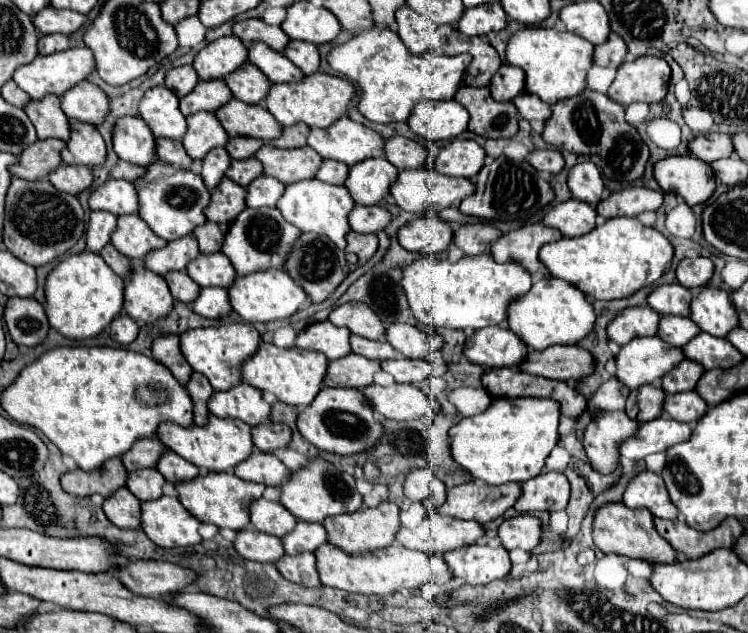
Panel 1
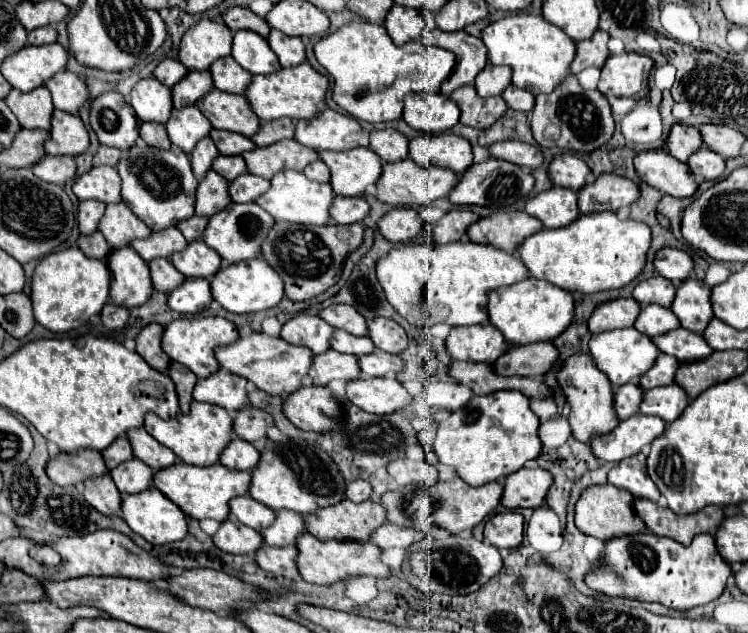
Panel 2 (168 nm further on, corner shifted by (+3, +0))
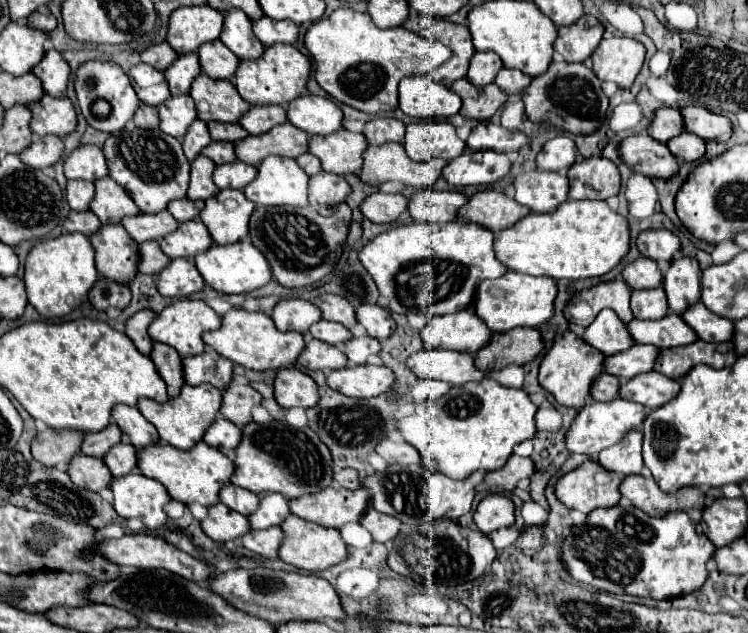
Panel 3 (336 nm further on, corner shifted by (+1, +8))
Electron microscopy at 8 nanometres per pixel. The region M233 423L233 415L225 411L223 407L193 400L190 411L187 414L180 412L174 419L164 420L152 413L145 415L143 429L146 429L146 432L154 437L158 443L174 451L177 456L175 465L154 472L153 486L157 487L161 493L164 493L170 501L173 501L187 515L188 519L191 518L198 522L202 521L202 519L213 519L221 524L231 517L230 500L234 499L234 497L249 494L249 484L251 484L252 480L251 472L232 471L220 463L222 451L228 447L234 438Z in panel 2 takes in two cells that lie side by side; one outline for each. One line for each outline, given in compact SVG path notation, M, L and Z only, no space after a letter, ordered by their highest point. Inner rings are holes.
M193 401L187 414L181 412L174 419L161 419L156 414L147 413L144 418L143 429L158 443L174 451L177 460L196 465L197 467L208 467L220 463L220 455L224 448L233 441L233 415L225 411L223 407L211 403L199 403Z
M177 460L175 465L154 472L153 486L173 501L188 519L191 518L198 522L202 519L213 519L221 524L231 517L230 500L249 494L251 480L251 472L232 471L221 463L208 467L197 467Z

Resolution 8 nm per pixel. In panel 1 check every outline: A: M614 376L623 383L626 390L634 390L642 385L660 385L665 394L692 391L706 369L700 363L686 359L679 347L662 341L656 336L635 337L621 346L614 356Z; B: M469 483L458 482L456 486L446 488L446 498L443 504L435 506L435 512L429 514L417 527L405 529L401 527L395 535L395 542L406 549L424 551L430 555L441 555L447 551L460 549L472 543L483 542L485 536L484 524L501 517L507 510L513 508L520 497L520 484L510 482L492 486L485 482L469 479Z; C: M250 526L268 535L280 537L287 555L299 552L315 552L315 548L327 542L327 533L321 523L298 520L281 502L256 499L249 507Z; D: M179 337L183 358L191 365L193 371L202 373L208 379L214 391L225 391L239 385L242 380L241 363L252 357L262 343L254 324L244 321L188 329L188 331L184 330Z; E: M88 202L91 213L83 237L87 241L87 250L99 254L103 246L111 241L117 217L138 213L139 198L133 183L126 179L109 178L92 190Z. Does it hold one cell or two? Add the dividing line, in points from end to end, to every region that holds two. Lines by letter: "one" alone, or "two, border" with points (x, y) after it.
A: two, border (685, 359), (683, 358), (673, 366), (660, 379), (659, 384)
B: two, border (435, 512), (459, 519), (469, 519), (480, 522), (483, 525)
C: two, border (297, 519), (291, 529), (280, 538)
D: one
E: two, border (91, 210), (108, 210), (117, 216)

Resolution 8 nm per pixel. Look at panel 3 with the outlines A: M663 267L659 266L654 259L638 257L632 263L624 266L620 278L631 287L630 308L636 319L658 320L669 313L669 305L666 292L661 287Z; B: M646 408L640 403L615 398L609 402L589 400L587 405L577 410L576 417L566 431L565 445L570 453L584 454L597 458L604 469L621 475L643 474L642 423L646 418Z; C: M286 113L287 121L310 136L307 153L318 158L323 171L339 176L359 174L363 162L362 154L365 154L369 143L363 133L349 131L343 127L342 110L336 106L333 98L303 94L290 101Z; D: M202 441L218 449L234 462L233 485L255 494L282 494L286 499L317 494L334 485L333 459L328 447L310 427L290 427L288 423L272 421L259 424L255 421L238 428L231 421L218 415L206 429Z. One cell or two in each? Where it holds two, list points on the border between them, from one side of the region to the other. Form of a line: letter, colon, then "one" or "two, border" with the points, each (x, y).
A: two, border (660, 286), (633, 288), (631, 290)
B: two, border (640, 429), (630, 430), (618, 442), (603, 449), (597, 457)
C: two, border (342, 127), (332, 133), (314, 134), (310, 137)
D: two, border (241, 428), (241, 436), (235, 447), (233, 459)

